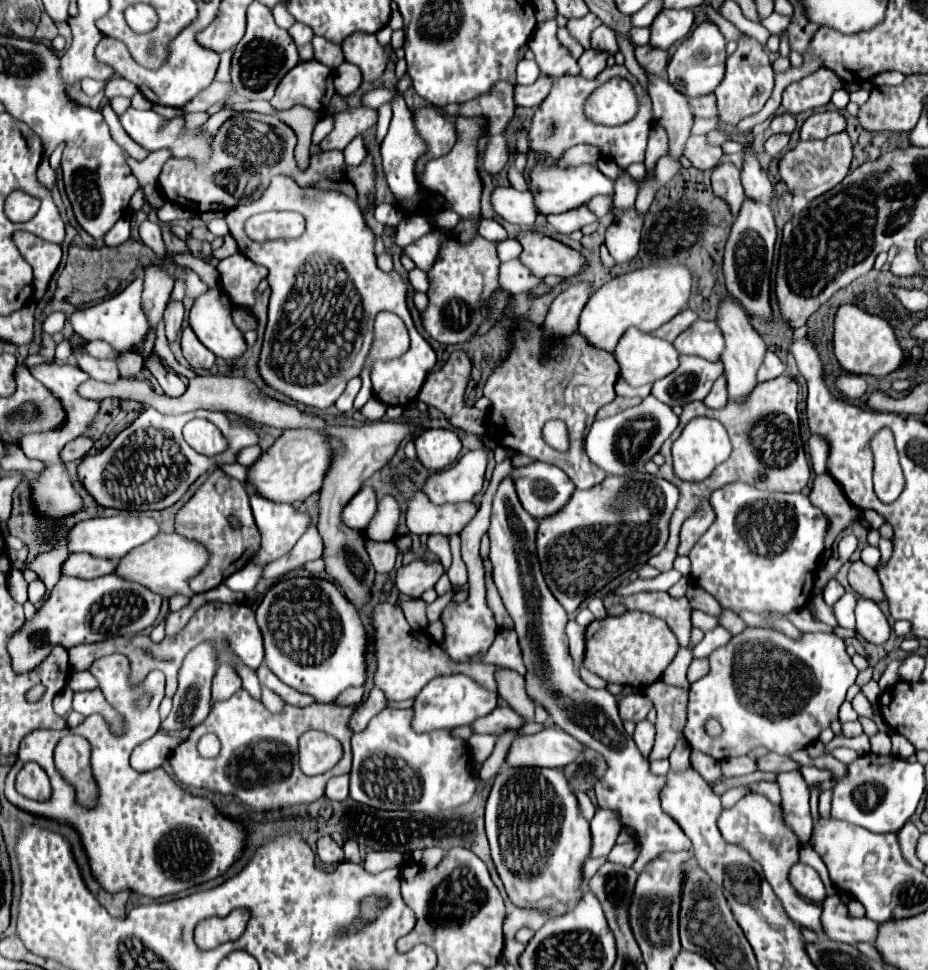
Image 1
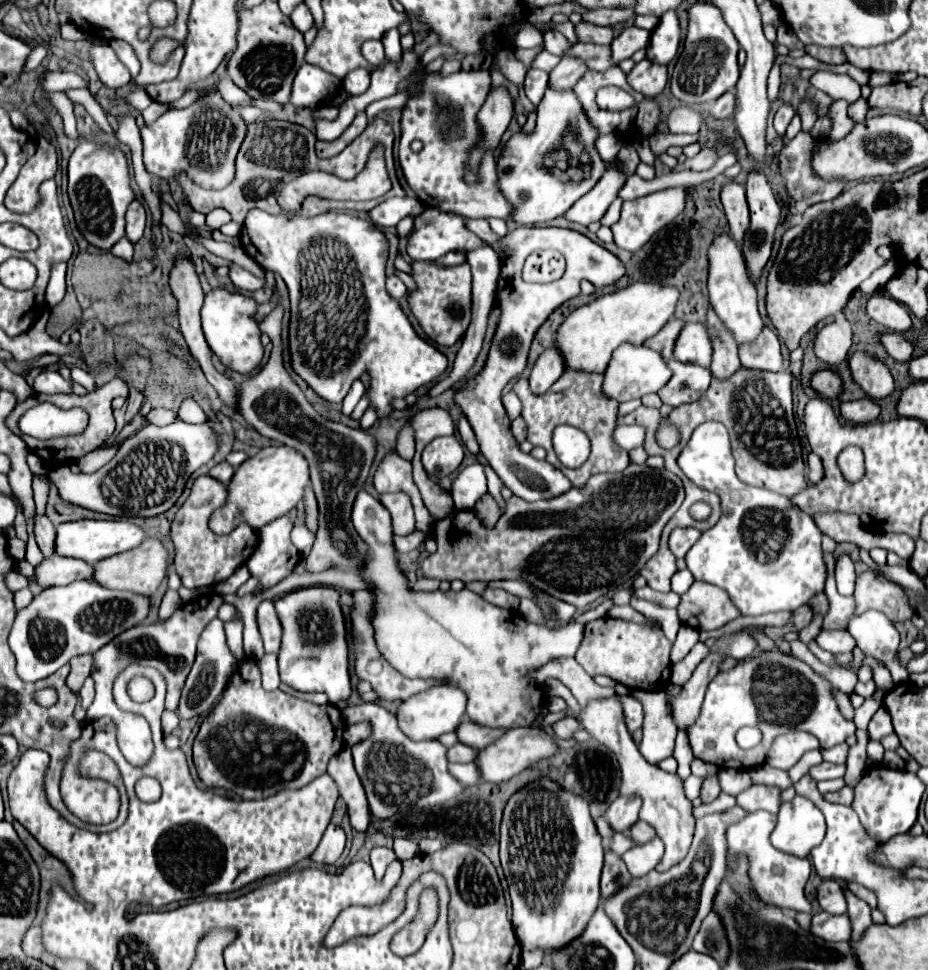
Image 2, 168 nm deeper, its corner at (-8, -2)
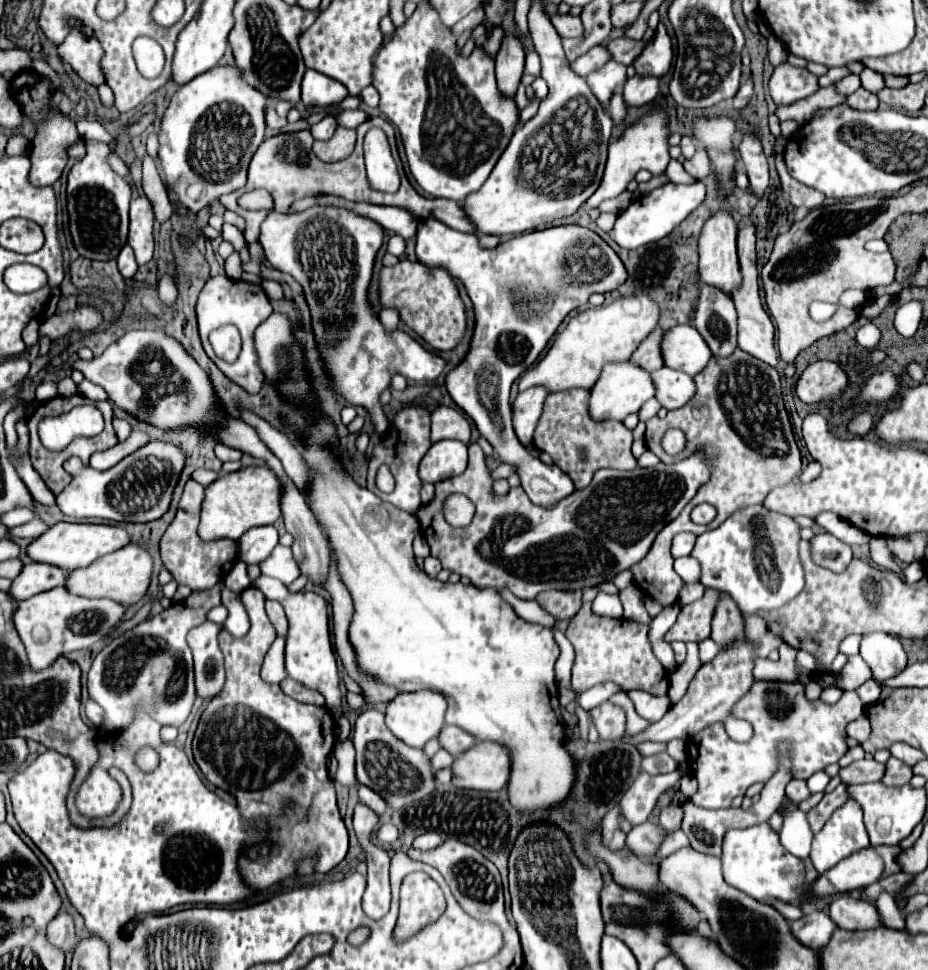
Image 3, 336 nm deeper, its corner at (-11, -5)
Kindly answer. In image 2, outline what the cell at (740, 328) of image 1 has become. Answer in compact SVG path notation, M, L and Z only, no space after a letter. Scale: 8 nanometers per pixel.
M728 233L716 235L716 239L708 249L708 293L710 293L710 305L726 323L726 327L736 335L738 345L756 339L756 335L764 327L756 307L756 287L748 277L742 249L734 243L734 239Z

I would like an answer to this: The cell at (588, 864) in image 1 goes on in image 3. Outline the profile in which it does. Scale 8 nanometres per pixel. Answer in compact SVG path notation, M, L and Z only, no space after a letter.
M647 820L645 824L639 824L635 826L629 834L627 834L627 840L625 840L625 850L629 850L631 854L639 856L639 858L647 858L651 856L659 844L661 844L661 828Z

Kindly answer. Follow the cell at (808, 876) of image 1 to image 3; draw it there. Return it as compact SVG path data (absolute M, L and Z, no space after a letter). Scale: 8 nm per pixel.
M841 894L831 902L829 916L843 930L869 930L881 926L875 904L871 900L855 900L849 894Z

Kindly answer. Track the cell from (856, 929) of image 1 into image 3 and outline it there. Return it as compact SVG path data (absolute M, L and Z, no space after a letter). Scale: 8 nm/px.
M817 910L813 914L803 916L801 920L795 920L791 924L791 930L801 944L811 946L813 950L821 950L821 946L827 946L837 926L835 922L831 922L831 918L825 912Z

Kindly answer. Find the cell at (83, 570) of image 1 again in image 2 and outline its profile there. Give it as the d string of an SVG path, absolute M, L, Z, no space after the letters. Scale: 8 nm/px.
M52 555L52 557L46 557L40 565L36 565L34 583L38 583L42 589L56 587L56 585L68 585L78 579L90 579L92 571L94 571L92 565L80 559Z

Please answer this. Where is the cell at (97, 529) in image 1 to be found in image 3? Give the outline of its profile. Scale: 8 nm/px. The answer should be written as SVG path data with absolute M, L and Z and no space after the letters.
M57 522L45 534L41 534L37 540L31 542L31 546L27 548L27 554L35 562L61 566L63 570L75 570L75 568L85 568L85 566L93 564L97 558L111 554L111 552L127 546L129 542L131 542L131 536L123 528L113 526L113 524Z

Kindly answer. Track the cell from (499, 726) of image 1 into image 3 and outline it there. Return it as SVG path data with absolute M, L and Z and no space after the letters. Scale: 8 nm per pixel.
M445 726L439 734L439 742L447 752L459 756L471 746L475 746L477 738L471 738L471 734L467 734L465 730L459 730L459 726Z

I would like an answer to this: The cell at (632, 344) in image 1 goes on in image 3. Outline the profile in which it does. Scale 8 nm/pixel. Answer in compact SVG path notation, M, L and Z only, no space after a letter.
M631 360L609 362L607 366L603 366L597 384L591 388L589 412L595 420L623 420L627 414L639 412L639 408L653 396L655 396L655 382L651 378L651 372L643 370Z

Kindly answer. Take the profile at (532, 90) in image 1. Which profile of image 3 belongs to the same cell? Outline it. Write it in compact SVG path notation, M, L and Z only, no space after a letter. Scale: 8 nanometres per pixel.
M595 46L587 54L583 54L581 58L577 58L575 62L571 62L571 68L581 78L587 78L587 74L599 70L607 60L609 60L609 52L603 50L603 46Z

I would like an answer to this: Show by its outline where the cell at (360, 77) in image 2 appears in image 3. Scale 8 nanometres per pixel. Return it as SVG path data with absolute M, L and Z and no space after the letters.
M365 86L365 88L361 90L359 96L361 96L361 100L363 100L367 106L377 108L377 104L379 104L379 94L377 94L375 86Z

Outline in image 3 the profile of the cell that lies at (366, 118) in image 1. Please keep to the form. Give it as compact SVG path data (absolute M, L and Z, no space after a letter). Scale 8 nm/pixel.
M337 128L335 136L327 142L315 142L313 144L313 152L323 160L323 162L339 162L345 160L355 146L357 140L357 132L349 130L349 128Z

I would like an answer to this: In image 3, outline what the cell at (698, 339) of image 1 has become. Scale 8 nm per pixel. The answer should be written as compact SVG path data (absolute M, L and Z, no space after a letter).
M681 324L663 336L663 360L669 368L699 374L711 360L711 350L691 324Z

